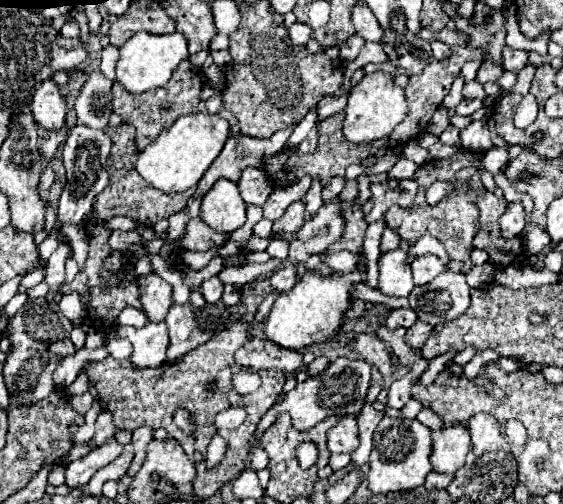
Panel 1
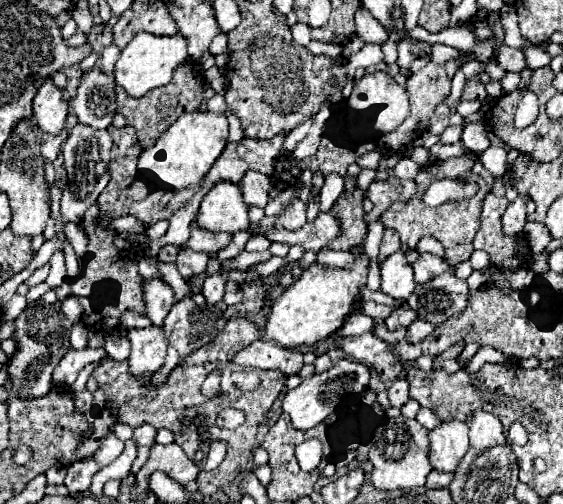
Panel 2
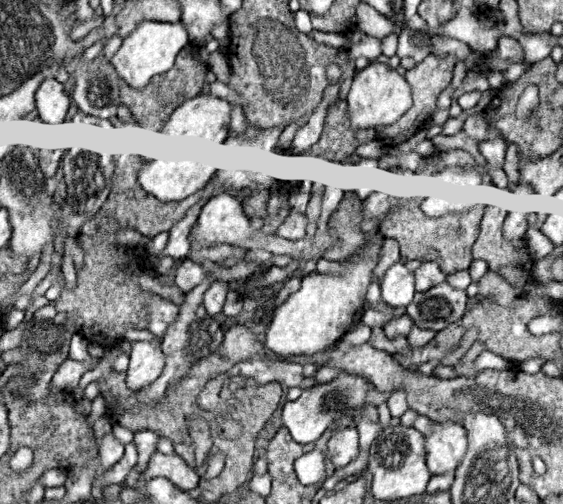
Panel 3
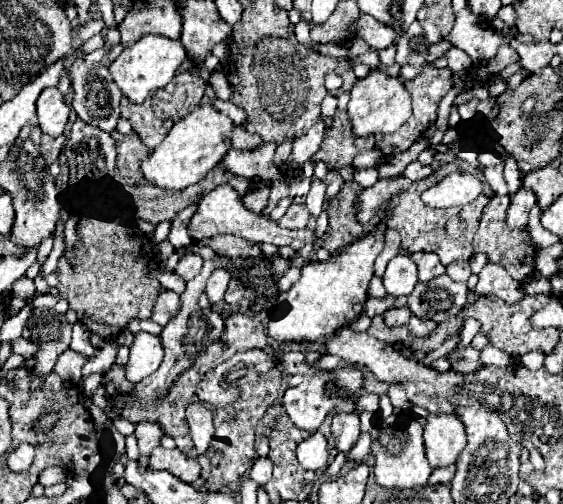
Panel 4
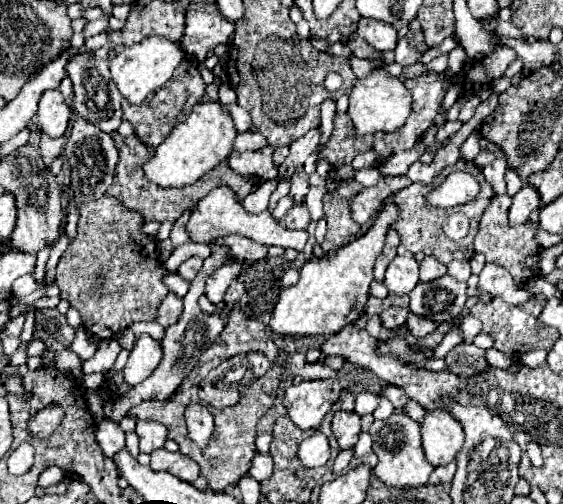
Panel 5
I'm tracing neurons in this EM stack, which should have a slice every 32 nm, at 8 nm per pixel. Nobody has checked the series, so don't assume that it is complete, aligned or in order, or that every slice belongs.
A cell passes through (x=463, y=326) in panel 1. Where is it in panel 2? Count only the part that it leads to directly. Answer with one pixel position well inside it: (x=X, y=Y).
(x=498, y=321)

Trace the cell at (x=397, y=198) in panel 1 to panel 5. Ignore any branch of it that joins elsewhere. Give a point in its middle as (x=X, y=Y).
(x=364, y=206)

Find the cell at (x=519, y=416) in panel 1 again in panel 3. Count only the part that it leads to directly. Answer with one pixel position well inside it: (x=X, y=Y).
(x=538, y=404)

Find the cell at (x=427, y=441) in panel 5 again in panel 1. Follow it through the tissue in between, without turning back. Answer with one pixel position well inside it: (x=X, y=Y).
(x=450, y=444)

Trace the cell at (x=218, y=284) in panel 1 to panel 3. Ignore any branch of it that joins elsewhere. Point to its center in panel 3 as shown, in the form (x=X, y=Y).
(x=215, y=299)

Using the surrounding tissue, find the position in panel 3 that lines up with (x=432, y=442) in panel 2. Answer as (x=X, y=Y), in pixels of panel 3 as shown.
(x=431, y=449)

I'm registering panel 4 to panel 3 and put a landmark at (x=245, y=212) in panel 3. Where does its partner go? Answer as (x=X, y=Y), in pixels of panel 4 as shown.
(x=246, y=203)

